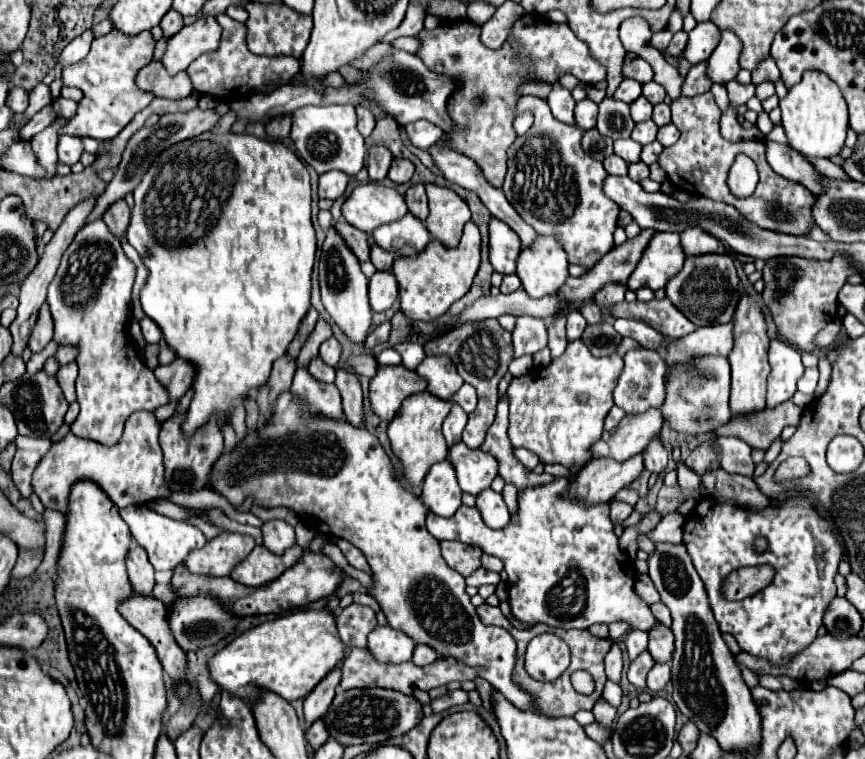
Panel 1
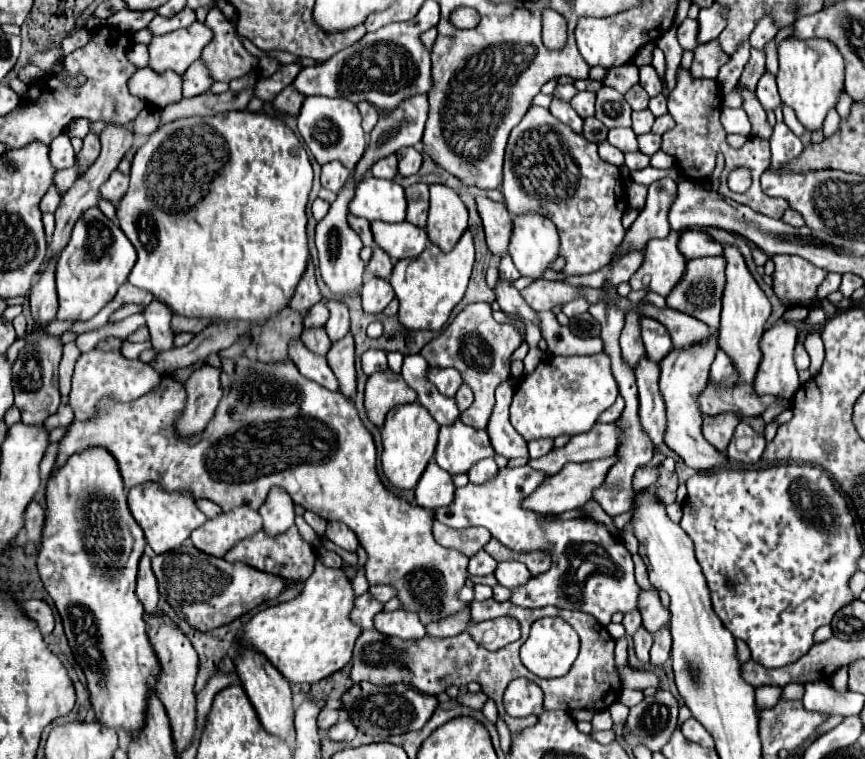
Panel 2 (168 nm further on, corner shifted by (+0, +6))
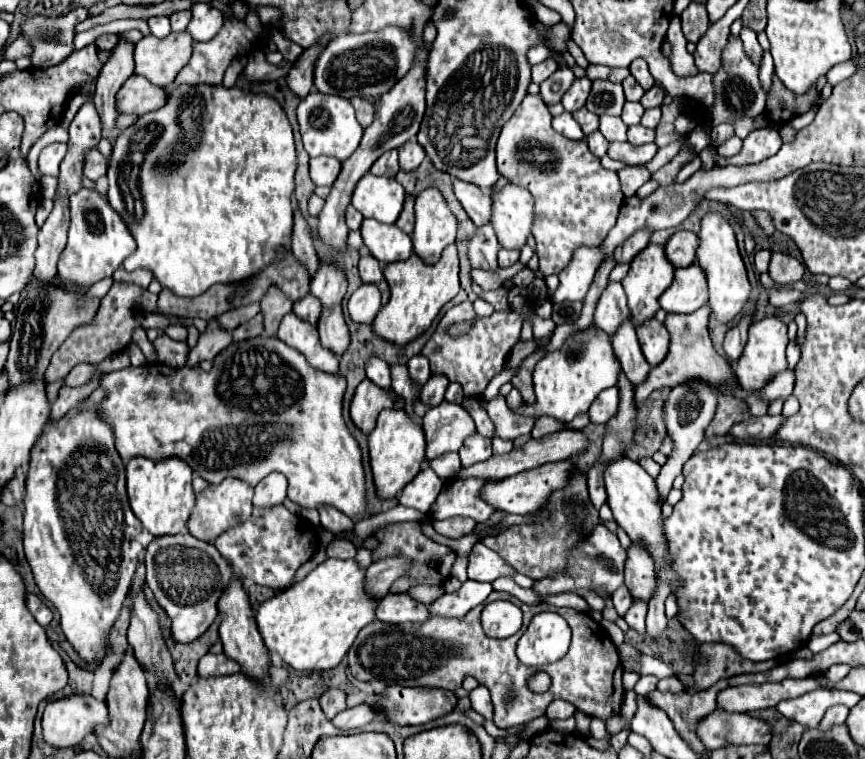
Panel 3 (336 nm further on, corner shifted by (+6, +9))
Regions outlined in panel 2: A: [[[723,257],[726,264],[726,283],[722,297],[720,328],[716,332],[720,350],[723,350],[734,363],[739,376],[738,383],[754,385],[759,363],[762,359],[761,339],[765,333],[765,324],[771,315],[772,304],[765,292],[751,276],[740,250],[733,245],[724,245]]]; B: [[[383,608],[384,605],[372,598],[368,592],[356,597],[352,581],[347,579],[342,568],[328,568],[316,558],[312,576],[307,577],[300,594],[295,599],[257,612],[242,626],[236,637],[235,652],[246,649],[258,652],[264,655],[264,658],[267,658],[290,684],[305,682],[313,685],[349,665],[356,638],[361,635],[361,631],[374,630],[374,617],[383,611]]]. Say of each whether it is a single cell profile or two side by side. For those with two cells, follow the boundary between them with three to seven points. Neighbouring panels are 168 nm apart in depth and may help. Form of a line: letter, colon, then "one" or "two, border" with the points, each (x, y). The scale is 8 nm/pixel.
A: one
B: two, border (356, 597), (353, 600), (349, 618), (362, 630)

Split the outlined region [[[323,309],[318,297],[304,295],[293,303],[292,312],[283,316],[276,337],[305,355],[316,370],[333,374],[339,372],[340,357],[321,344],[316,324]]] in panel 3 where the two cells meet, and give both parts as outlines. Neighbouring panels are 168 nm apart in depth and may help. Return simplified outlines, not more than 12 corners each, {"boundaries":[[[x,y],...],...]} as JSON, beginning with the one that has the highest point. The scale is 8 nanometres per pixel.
{"boundaries":[[[315,295],[293,303],[297,318],[316,326],[324,307]],[[283,316],[276,337],[326,374],[340,357],[322,346],[317,326]]]}

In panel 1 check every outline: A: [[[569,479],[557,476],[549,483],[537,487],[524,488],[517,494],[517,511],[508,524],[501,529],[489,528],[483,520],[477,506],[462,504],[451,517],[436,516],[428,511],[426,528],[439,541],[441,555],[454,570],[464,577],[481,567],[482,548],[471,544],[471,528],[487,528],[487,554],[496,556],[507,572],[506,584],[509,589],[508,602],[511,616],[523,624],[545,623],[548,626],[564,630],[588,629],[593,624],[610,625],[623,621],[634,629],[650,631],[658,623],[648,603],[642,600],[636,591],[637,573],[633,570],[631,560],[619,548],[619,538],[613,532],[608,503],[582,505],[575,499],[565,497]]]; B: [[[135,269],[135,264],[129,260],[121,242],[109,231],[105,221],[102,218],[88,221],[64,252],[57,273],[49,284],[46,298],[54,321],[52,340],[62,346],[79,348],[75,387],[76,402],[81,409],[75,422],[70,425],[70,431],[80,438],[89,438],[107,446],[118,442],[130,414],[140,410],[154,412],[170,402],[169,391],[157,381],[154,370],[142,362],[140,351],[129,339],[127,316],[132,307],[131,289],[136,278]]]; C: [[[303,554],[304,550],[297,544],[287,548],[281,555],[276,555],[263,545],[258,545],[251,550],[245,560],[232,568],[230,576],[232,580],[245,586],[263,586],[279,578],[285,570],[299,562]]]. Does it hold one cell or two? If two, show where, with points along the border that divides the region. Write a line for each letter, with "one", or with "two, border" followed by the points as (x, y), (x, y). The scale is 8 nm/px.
A: two, border (439, 541), (441, 539), (455, 539), (470, 544)
B: one
C: one

